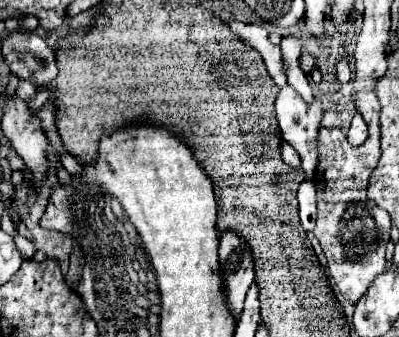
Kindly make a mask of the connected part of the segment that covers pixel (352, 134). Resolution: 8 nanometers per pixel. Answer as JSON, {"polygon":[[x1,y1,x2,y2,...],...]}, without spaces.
{"polygon":[[355,113,353,121,351,121,347,139,349,139,351,145,359,145,359,143,363,143,367,139,367,125,365,125,363,117,359,117,359,113]]}

